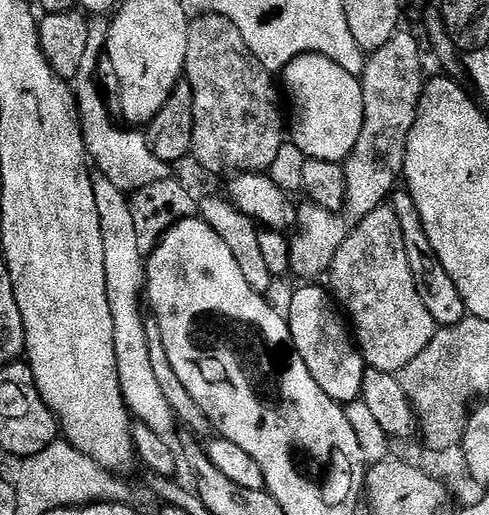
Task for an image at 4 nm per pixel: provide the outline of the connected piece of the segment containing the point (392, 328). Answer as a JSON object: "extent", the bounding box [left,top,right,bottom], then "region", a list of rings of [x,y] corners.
{"extent":[326,206,438,374],"region":[[[390,206],[374,209],[349,231],[326,280],[332,283],[331,295],[354,329],[355,343],[367,367],[398,374],[430,346],[438,325],[418,294],[406,259],[402,222]]]}

